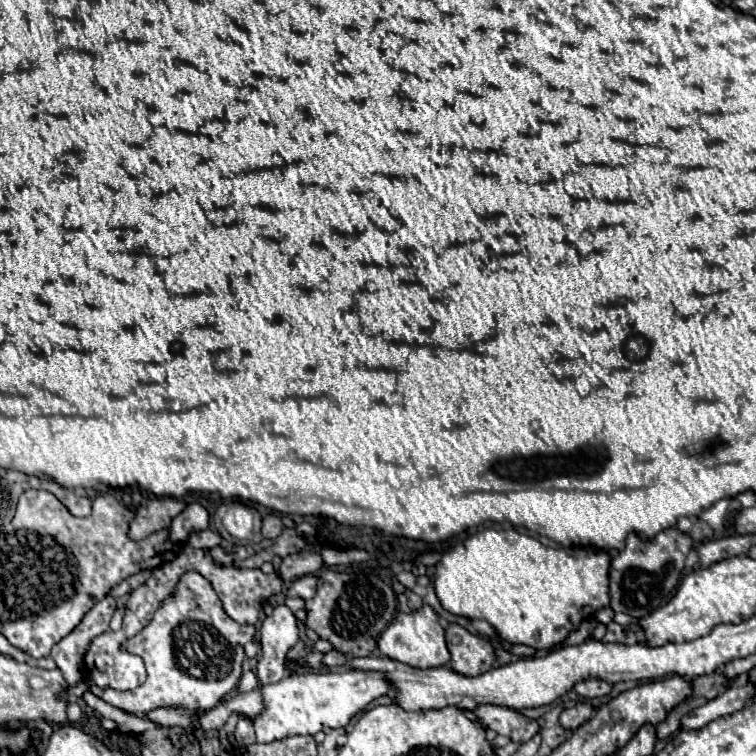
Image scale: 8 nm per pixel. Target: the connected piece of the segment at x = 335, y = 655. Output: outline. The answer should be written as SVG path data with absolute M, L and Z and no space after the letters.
M331 650L331 652L325 654L325 658L321 662L323 664L329 664L329 666L341 666L341 664L347 662L347 654L343 654L339 650Z

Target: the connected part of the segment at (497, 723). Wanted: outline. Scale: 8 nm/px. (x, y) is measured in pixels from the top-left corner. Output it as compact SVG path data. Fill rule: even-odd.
M483 704L483 706L477 706L473 714L485 730L493 730L495 734L509 736L513 742L527 742L539 732L537 720L531 720L521 712L515 712L505 706Z

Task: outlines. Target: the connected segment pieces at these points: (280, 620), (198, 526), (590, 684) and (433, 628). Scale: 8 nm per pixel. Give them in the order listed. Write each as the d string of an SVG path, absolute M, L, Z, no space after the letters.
M283 604L273 610L261 624L261 660L257 664L257 676L261 684L271 684L287 676L285 658L289 648L299 640L297 618Z
M187 504L187 508L173 518L169 528L171 542L187 542L189 534L205 530L209 526L209 514L201 504Z
M585 680L577 684L575 692L583 698L601 698L611 692L611 684L605 684L603 680Z
M427 604L421 610L411 612L411 614L399 612L391 620L391 624L383 630L383 634L379 636L377 648L383 656L397 660L397 662L403 662L403 664L413 666L413 668L421 668L421 670L439 668L439 666L445 666L449 662L449 650L445 646L445 632L439 624L439 616Z

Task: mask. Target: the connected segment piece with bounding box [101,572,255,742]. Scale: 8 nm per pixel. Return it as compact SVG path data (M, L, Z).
M185 572L175 590L157 608L151 624L133 640L125 642L125 648L131 654L143 656L147 666L147 682L141 688L127 692L105 688L101 698L129 714L141 714L161 706L191 710L197 716L187 726L187 736L191 742L195 742L203 734L199 716L215 708L215 704L237 686L241 678L241 662L245 658L243 646L251 642L253 636L253 626L241 626L225 616L207 578L199 576L197 572Z

